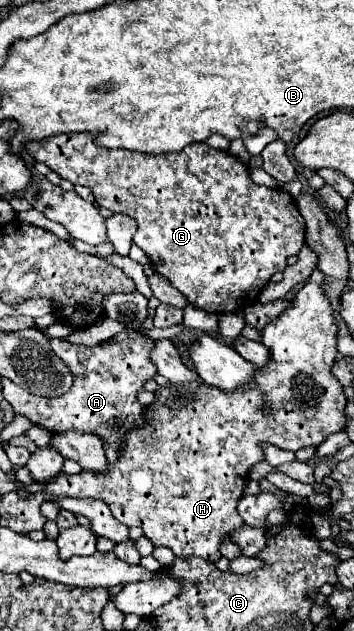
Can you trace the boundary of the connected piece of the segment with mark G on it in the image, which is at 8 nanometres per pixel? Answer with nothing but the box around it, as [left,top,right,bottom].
[27,133,305,313]

